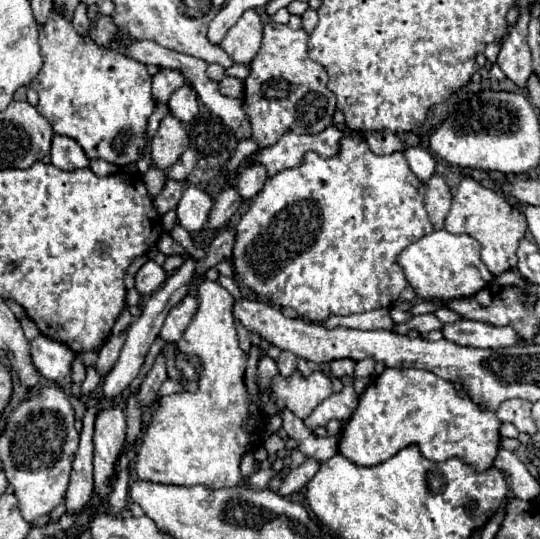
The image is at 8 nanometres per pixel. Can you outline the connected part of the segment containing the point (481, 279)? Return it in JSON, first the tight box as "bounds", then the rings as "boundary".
{"bounds":[398,230,492,300],"boundary":[[[434,230],[410,244],[398,256],[398,264],[404,270],[408,284],[422,300],[452,300],[480,292],[492,280],[490,270],[480,260],[480,244],[468,234],[450,234],[446,230]]]}

